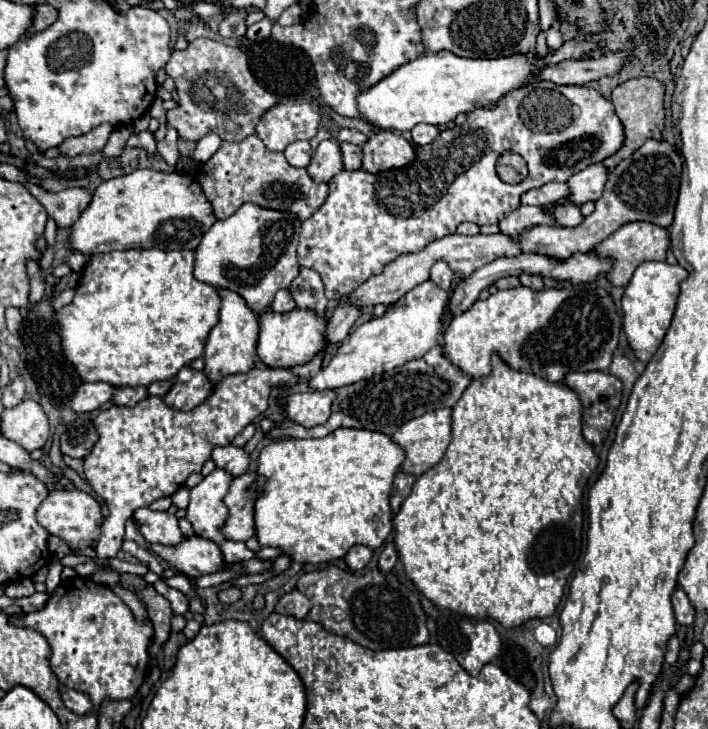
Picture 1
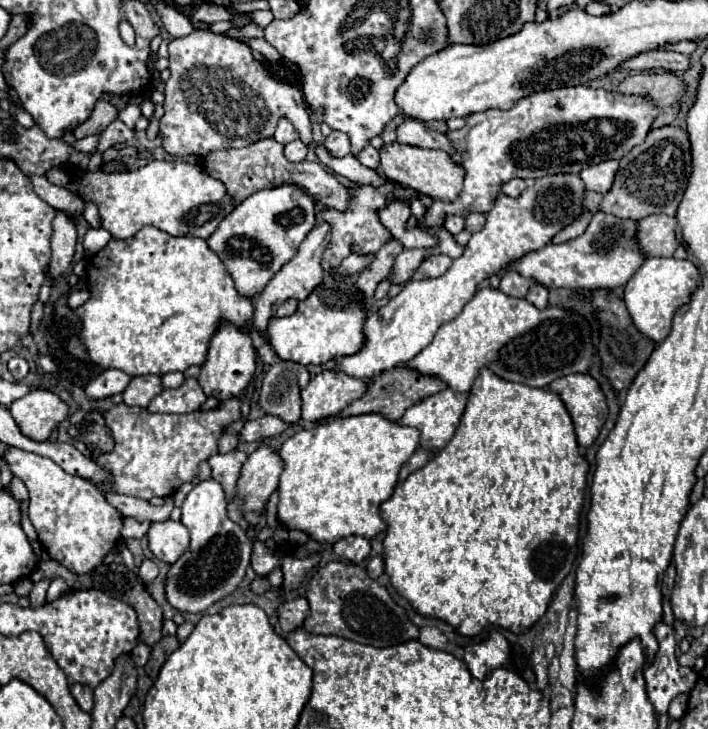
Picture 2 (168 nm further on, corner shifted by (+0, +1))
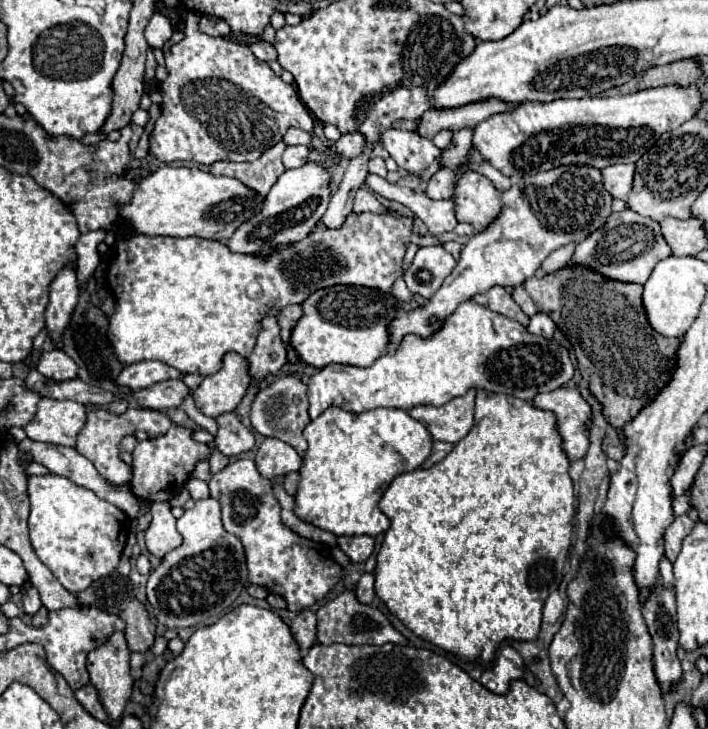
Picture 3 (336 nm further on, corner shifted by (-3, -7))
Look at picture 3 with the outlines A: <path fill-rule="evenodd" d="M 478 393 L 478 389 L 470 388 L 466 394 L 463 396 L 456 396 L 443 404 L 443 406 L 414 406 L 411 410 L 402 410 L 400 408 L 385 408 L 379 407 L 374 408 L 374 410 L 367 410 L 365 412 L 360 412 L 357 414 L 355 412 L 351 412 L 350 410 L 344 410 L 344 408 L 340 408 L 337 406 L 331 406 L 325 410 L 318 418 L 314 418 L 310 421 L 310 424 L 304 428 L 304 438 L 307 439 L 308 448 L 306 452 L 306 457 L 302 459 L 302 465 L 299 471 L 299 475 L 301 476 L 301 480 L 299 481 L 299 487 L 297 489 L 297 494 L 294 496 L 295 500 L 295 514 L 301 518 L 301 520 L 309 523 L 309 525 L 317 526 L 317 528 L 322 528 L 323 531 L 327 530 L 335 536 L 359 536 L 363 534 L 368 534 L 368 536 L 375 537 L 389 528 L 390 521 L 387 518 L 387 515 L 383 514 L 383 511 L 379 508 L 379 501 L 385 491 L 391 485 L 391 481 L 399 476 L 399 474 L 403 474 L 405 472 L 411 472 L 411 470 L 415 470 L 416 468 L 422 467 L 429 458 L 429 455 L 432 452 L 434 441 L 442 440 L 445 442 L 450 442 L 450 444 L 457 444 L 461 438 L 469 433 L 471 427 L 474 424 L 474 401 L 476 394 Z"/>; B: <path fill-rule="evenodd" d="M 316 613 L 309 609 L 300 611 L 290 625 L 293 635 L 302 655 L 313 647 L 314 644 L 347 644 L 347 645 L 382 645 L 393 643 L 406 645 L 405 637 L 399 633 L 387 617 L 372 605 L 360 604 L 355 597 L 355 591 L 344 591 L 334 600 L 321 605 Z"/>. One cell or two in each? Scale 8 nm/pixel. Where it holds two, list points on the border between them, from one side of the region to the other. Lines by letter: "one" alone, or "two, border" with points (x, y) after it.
A: two, border (408, 410), (408, 413), (424, 426), (434, 440)
B: two, border (316, 613), (316, 639), (318, 642)

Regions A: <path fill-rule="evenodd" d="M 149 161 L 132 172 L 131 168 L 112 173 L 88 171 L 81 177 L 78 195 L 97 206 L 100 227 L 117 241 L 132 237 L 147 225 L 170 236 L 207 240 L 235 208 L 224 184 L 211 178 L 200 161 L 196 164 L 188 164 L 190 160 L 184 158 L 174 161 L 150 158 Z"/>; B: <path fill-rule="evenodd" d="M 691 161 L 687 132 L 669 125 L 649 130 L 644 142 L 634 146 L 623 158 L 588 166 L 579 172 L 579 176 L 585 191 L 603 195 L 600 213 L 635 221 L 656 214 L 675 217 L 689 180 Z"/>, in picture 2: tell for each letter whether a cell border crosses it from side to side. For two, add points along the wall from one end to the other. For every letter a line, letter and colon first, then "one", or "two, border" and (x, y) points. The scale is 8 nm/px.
A: one
B: two, border (619, 159), (611, 186), (602, 194)

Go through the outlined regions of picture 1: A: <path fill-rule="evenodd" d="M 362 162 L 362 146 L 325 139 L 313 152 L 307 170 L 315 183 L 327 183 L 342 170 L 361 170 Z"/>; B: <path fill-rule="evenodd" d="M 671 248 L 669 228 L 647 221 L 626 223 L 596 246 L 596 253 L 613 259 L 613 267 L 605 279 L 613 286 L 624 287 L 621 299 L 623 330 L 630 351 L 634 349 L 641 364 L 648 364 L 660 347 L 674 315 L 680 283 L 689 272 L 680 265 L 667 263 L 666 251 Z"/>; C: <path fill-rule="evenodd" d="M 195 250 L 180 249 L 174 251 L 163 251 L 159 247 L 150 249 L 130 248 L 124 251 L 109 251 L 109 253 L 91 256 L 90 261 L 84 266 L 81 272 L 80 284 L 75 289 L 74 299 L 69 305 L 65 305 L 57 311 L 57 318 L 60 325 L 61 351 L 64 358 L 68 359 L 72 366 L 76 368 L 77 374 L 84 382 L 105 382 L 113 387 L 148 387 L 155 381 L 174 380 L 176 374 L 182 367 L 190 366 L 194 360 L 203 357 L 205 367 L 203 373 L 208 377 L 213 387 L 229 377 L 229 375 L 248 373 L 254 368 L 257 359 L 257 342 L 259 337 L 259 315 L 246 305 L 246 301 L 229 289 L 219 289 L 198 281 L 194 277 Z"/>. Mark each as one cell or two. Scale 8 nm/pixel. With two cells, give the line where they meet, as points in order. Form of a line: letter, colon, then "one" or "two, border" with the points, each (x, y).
A: two, border (340, 142), (339, 149), (344, 169)
B: two, border (664, 260), (646, 260), (642, 262), (633, 271), (625, 287)
C: two, border (219, 289), (220, 306), (217, 321), (207, 334), (202, 353), (203, 356)

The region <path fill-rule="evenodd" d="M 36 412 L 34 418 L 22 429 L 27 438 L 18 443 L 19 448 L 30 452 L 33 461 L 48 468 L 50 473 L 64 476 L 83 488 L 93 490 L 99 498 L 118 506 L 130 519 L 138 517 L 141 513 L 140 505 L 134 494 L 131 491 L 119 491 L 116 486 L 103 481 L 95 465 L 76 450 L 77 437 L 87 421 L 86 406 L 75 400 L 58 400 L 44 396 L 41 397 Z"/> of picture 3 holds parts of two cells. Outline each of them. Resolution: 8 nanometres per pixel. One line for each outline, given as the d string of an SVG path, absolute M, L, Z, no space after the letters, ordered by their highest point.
M41 397L37 405L37 414L23 427L30 440L76 447L77 437L87 421L87 408L75 400L58 400L51 397Z
M28 437L26 440L23 440L23 442L19 442L18 446L21 450L30 452L33 461L48 468L50 473L64 476L64 478L69 478L69 480L72 480L75 484L83 486L83 488L93 490L99 498L118 506L119 510L123 511L124 514L127 514L130 519L136 518L140 515L140 505L134 494L131 493L131 491L119 491L116 486L103 481L103 477L99 476L99 472L95 469L95 465L82 456L82 454L76 450L76 447L37 442L30 440Z

